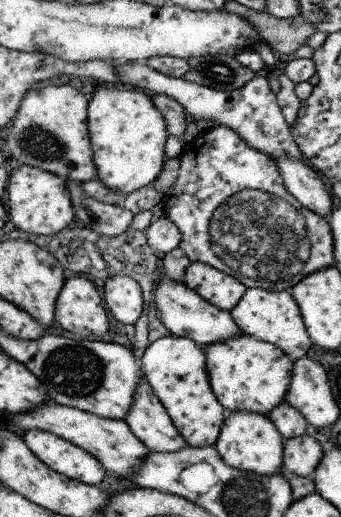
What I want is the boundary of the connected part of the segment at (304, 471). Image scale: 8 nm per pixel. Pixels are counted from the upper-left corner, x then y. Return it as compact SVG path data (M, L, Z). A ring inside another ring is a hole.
M307 433L284 440L283 470L312 478L323 459L324 446Z

